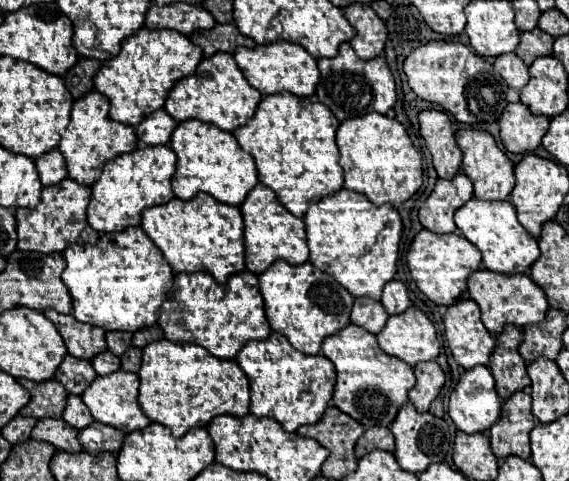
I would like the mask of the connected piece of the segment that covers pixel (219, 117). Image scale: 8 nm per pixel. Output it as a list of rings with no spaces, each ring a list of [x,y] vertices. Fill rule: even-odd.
[[[217,52],[215,56],[203,60],[193,76],[187,76],[173,86],[165,102],[165,110],[177,122],[195,118],[201,122],[215,124],[225,132],[233,132],[247,124],[247,120],[255,114],[255,108],[261,102],[261,98],[261,92],[247,84],[247,80],[243,78],[235,58],[227,52]]]

